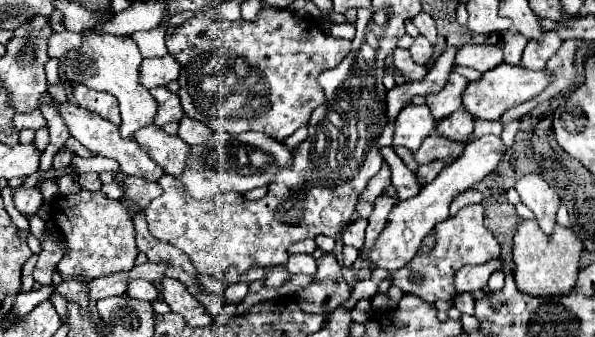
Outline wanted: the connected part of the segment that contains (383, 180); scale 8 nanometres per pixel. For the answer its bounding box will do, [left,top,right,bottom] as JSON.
[360,163,390,203]

